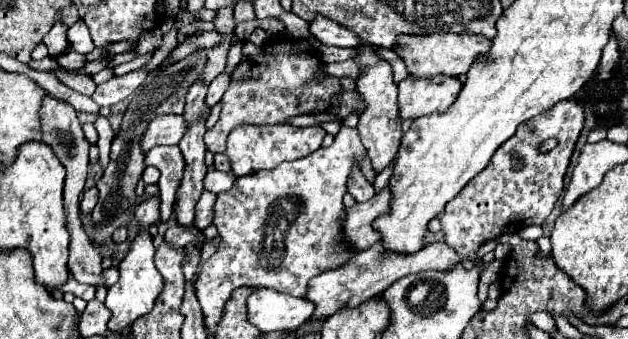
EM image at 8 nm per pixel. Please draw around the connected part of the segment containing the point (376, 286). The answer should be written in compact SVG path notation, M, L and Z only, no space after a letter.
M377 242L375 246L371 246L363 252L357 252L345 266L341 266L337 270L323 272L323 274L319 274L319 278L313 278L309 282L309 292L305 298L317 306L313 318L329 318L341 306L353 308L353 306L367 302L369 298L373 298L375 294L381 294L385 288L389 288L395 280L399 280L403 276L423 272L423 270L449 270L457 262L461 262L459 254L455 250L451 250L445 242L427 244L413 254L391 252L383 246L383 242Z

